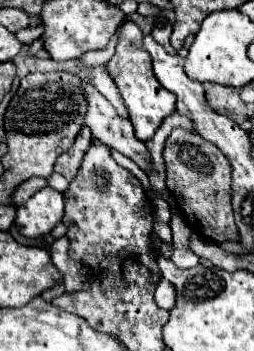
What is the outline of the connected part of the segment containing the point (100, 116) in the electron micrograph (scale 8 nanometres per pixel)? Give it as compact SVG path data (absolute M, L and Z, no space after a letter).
M84 82L82 90L88 104L84 122L90 126L92 136L98 138L108 148L114 148L124 156L132 158L142 170L148 170L150 166L148 150L144 142L140 142L134 136L134 128L130 126L130 120L122 120L114 110L114 106L92 84Z

